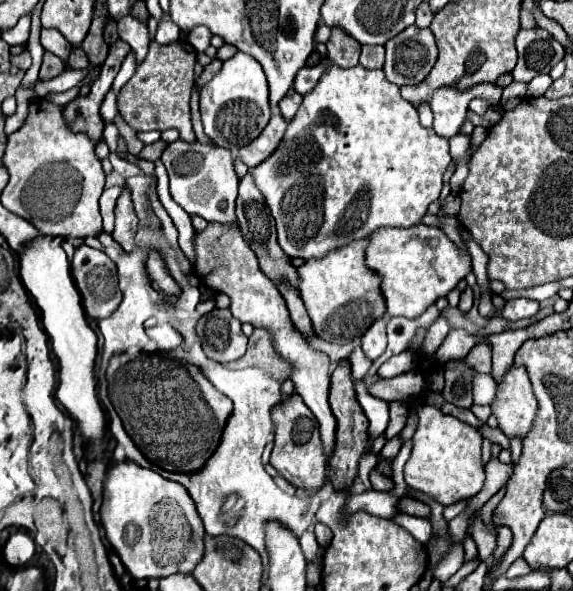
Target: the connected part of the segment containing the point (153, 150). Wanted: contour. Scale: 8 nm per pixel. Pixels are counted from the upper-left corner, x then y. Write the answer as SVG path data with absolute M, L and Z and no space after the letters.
M161 140L153 144L147 145L142 149L141 153L139 154L139 157L155 162L157 159L160 158L161 153L164 151L167 145L168 143L165 143Z

